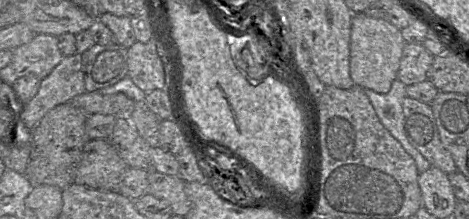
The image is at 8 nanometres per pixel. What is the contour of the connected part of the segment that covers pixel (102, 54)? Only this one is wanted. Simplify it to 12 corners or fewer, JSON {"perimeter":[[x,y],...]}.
{"perimeter":[[95,43],[81,54],[86,92],[127,76],[127,49]]}

